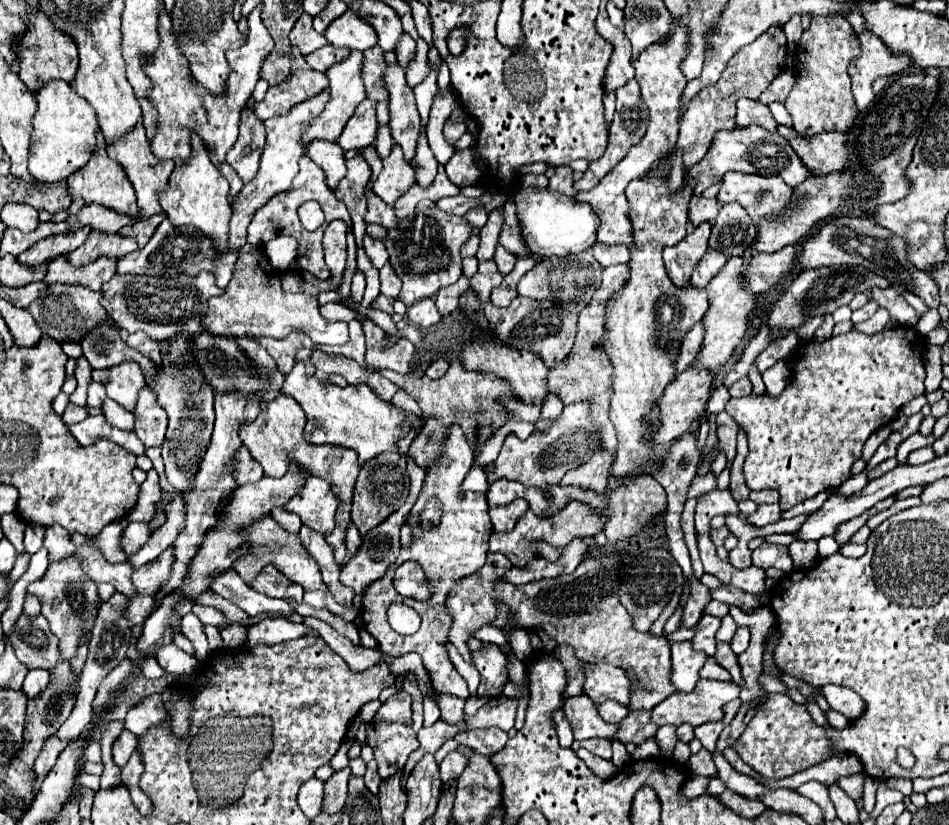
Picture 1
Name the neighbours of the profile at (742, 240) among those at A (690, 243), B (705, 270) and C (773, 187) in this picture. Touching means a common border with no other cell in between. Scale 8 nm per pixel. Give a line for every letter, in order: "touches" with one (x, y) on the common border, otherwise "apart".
A: touches (709, 235)
B: touches (719, 251)
C: touches (742, 208)

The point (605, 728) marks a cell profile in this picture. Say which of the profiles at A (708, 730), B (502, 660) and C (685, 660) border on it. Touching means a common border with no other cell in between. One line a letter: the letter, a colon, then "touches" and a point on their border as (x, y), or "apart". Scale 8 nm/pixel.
A: apart
B: apart
C: apart

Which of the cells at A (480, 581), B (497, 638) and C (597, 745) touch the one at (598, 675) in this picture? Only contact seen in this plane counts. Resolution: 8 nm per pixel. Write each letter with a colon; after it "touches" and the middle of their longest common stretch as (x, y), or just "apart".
A: touches (622, 668)
B: apart
C: apart

